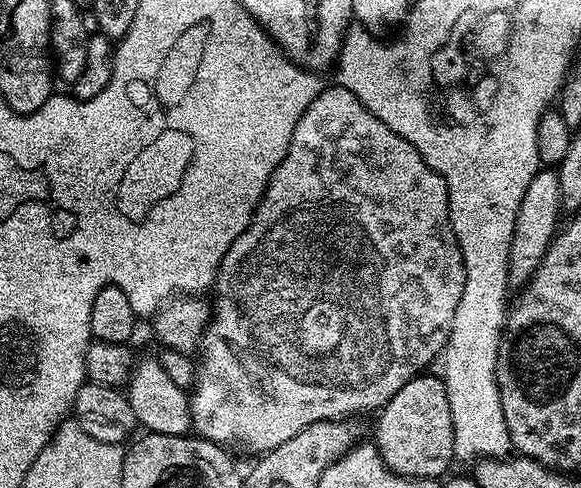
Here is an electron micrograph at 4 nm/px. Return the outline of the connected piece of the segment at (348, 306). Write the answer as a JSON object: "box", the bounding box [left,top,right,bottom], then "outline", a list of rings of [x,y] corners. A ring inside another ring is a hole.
{"box":[189,84,465,456],"outline":[[[339,84],[332,85],[326,85],[321,90],[319,96],[307,106],[307,112],[303,112],[303,116],[299,116],[299,124],[295,124],[295,132],[291,136],[291,144],[287,148],[287,156],[283,158],[279,164],[279,168],[275,168],[275,172],[269,177],[265,194],[261,197],[261,203],[257,205],[257,210],[249,221],[249,227],[235,240],[235,244],[231,244],[231,248],[223,256],[221,267],[217,269],[217,277],[215,279],[217,299],[212,299],[209,325],[206,326],[205,333],[202,334],[199,343],[201,362],[199,358],[199,373],[191,391],[191,401],[189,403],[189,407],[193,413],[193,430],[209,442],[216,442],[226,448],[238,446],[241,450],[250,450],[253,456],[260,456],[267,450],[279,448],[279,444],[291,440],[291,436],[295,436],[303,428],[307,428],[316,422],[349,420],[357,416],[353,414],[361,414],[364,410],[373,410],[372,412],[380,411],[381,407],[391,400],[391,396],[395,396],[395,392],[399,392],[399,388],[403,388],[403,384],[407,384],[412,378],[416,378],[418,374],[428,371],[432,367],[429,365],[436,358],[438,361],[439,355],[445,349],[445,342],[449,338],[451,324],[455,320],[455,308],[459,308],[459,300],[463,296],[465,265],[463,264],[463,256],[457,243],[457,237],[453,231],[453,225],[449,219],[449,189],[447,188],[447,184],[425,163],[423,156],[413,145],[407,140],[403,140],[403,136],[391,132],[391,128],[387,128],[387,124],[383,124],[383,120],[379,120],[373,115],[350,90],[343,88]]]}

